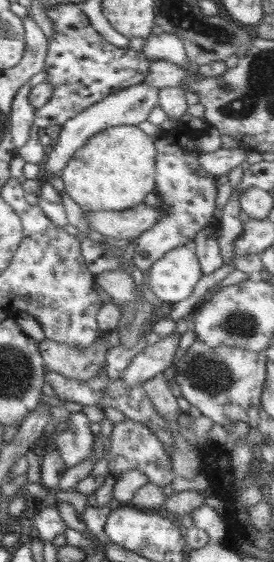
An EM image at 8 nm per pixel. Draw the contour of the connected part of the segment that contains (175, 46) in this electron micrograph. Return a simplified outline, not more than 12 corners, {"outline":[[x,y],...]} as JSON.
{"outline":[[161,33],[146,39],[141,54],[151,62],[189,62],[184,44]]}

